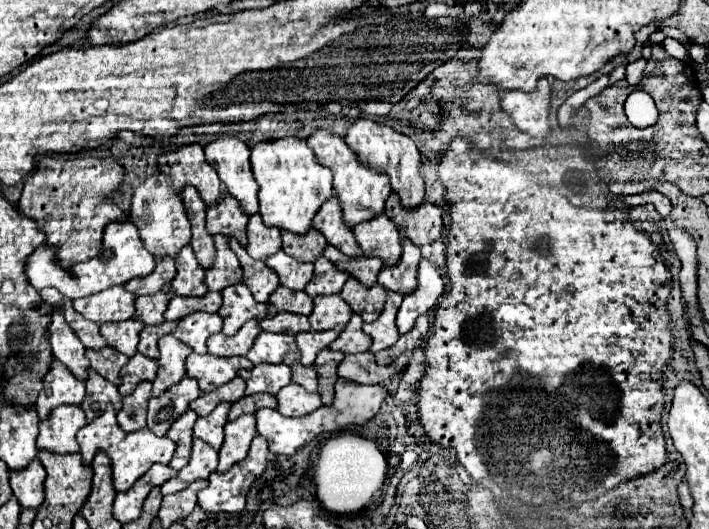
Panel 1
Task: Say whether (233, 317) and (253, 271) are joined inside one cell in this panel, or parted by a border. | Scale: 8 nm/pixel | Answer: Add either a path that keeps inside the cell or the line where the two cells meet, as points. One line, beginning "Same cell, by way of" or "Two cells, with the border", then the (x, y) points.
Two cells, with the border (242, 282), (246, 286), (248, 286), (250, 292), (252, 293), (252, 296), (254, 296), (254, 298), (256, 299), (256, 302), (269, 303)

